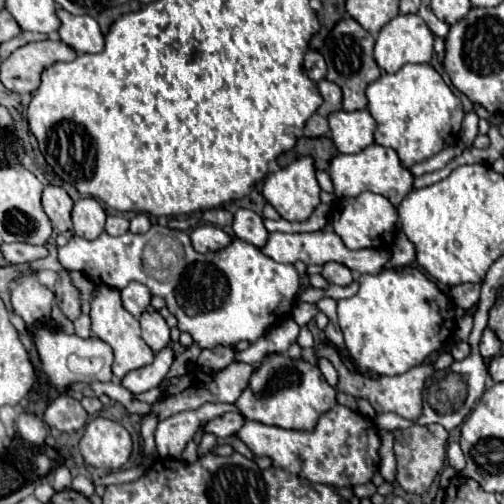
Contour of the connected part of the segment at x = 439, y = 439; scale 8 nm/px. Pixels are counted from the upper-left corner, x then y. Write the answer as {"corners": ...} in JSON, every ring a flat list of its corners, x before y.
{"corners":[[412,425,408,429,396,429,394,431,394,451,396,451,396,483,412,495,424,495,430,491,436,475,446,463,446,443,448,433,440,425]]}

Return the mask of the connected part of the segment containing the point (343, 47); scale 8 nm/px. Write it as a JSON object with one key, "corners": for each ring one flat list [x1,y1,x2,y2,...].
{"corners":[[352,17,338,21,326,39,326,51,322,51,326,65,328,65,326,79,336,83,342,89,344,111,366,109,368,101,366,101,364,91,372,81,376,81,380,77,380,67,376,65,376,61,372,57,372,47,374,47,374,37,366,29,362,29]]}

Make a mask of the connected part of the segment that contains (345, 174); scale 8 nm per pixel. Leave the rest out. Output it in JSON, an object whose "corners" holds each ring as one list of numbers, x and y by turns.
{"corners":[[376,143,362,149,362,153,356,153,356,155,336,155,330,161,328,173,334,183,336,197,356,197,364,191,370,191,370,193,378,193,378,195,386,197,394,207,400,205,400,201,412,189,412,181,414,181,412,173,408,169,400,167,396,151,376,145]]}

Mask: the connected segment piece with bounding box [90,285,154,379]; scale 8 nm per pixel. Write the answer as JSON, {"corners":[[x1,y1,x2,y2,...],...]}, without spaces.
{"corners":[[100,285,98,287,98,293,92,299,92,305,90,307,92,307,90,317,92,317,92,333,94,333,94,337,106,341,114,349,114,365,112,365,112,371,114,371,116,377,122,379,128,371,134,371,134,369,140,369,140,367,146,367,148,363,152,363,154,351,140,337,138,319,134,315,130,315,122,307,122,303,120,303,120,291,118,289,108,287,108,285]]}

